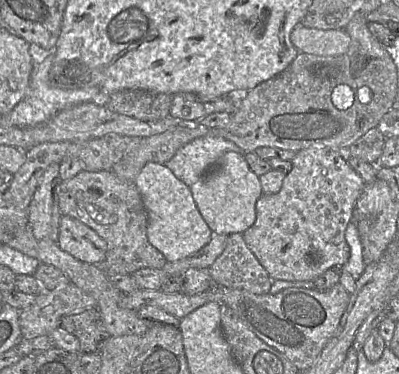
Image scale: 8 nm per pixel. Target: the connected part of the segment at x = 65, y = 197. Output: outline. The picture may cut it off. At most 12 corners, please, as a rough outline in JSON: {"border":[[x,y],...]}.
{"border":[[83,169],[58,188],[61,215],[107,244],[108,275],[162,269],[135,182]]}

